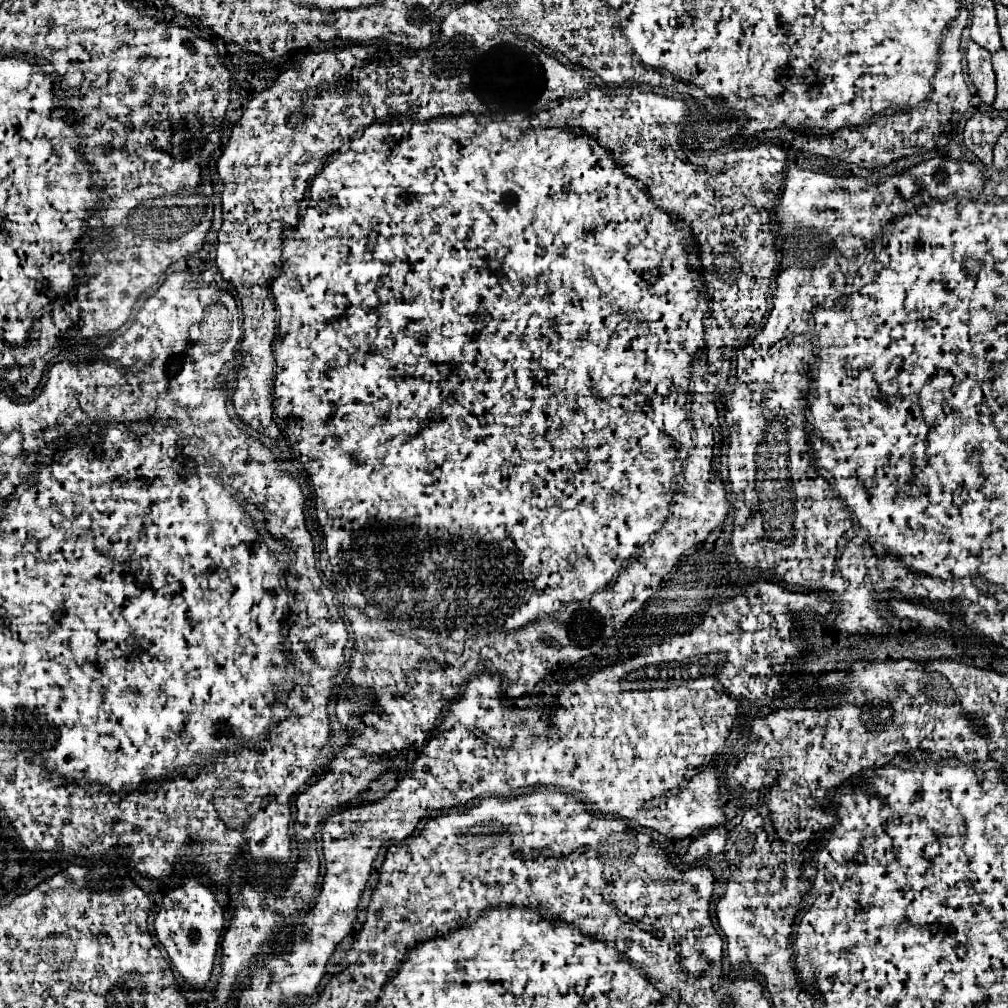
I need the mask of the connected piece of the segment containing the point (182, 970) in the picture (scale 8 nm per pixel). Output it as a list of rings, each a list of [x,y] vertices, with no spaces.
[[[193,876],[185,878],[183,886],[175,888],[163,898],[163,906],[155,918],[155,934],[175,972],[179,972],[179,976],[185,978],[193,990],[201,990],[209,982],[223,928],[223,908],[215,900],[215,894]]]

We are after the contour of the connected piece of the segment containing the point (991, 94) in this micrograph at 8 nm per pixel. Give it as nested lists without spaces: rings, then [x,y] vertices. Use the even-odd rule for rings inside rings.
[[[967,42],[967,66],[969,76],[977,88],[977,94],[985,104],[993,104],[995,100],[995,72],[991,68],[991,54],[983,50],[975,42]]]

